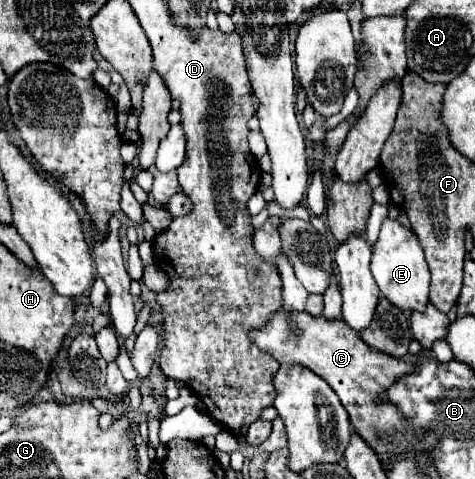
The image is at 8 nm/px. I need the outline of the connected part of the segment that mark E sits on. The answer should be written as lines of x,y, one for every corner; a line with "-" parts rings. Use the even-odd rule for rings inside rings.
387,217
381,225
379,239
373,245
371,273
381,289
381,295
387,297
393,305
411,311
425,309
429,301
429,267
425,261
425,253
417,235
409,227
403,227
397,219

